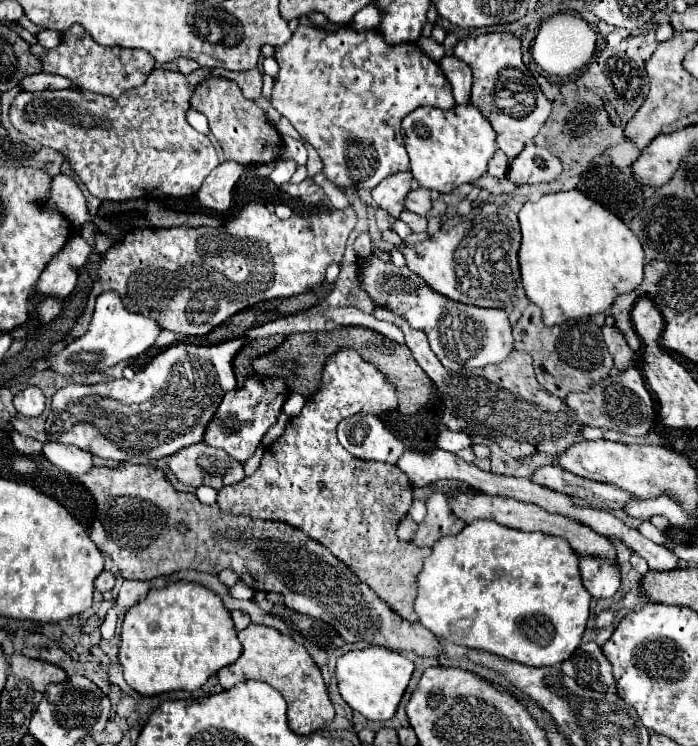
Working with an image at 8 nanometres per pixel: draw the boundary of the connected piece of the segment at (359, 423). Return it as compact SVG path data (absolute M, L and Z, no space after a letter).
M354 414L338 424L340 444L356 458L396 464L406 444L396 438L378 416Z

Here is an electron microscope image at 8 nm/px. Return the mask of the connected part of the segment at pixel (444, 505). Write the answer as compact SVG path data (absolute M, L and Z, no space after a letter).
M434 492L426 500L426 518L418 524L418 530L412 538L412 544L420 548L430 548L438 538L448 534L458 534L466 524L450 512L448 498L442 492Z

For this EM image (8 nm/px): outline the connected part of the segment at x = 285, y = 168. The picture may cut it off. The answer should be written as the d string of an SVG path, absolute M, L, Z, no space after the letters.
M294 160L278 162L278 164L274 166L272 174L270 174L270 180L272 180L276 186L280 186L280 184L284 184L284 182L288 182L288 180L292 178L294 170L296 170L296 164L294 164Z

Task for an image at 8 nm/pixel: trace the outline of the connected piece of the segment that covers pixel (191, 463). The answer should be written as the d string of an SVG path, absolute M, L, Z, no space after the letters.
M206 444L182 448L174 456L168 456L166 464L182 484L194 488L206 484L220 490L244 478L240 462L236 462L222 448L212 448Z

